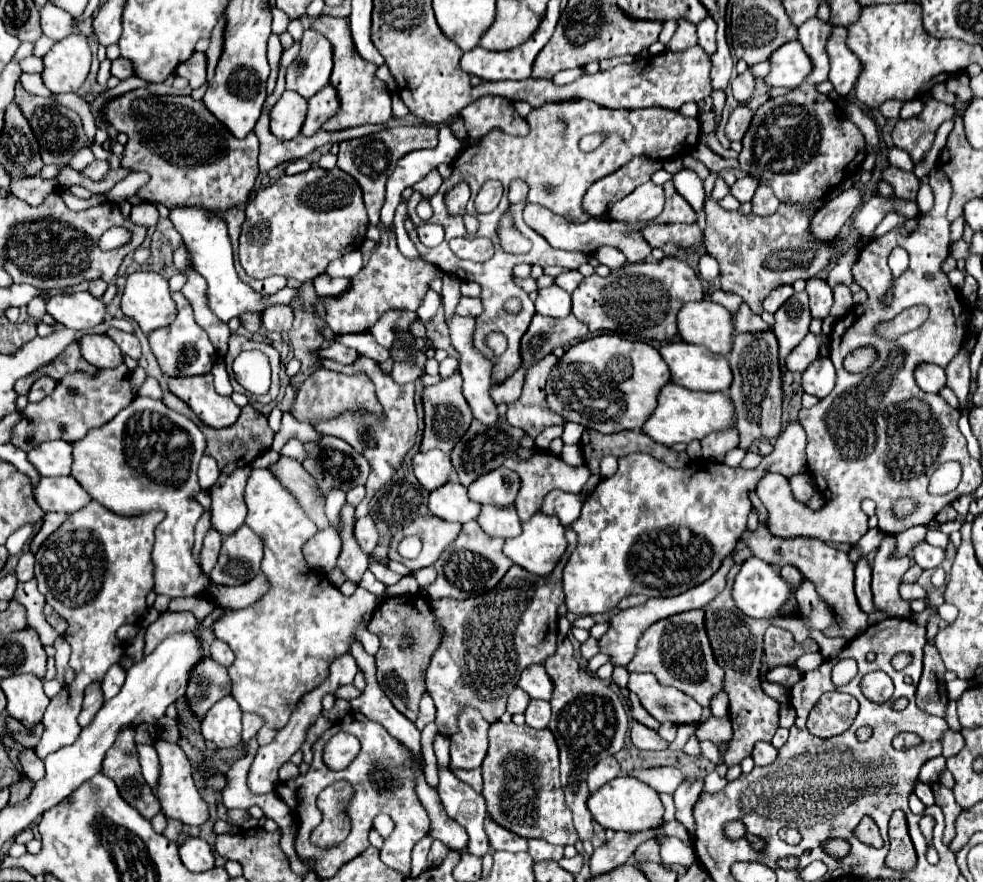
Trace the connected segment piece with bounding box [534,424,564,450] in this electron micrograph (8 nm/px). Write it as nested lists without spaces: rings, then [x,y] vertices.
[[[564,424],[561,426],[551,426],[545,428],[534,440],[535,445],[541,449],[548,449],[550,443],[558,437],[561,437]]]

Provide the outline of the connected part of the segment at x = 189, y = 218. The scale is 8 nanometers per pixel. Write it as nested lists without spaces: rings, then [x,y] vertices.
[[[174,206],[174,208],[170,208],[168,220],[182,234],[184,244],[190,248],[188,252],[192,254],[194,268],[206,278],[208,306],[210,306],[210,310],[214,310],[214,314],[222,322],[228,322],[230,318],[236,318],[246,312],[262,314],[266,308],[270,308],[274,304],[290,304],[298,296],[298,292],[292,288],[284,288],[272,296],[264,296],[264,294],[258,294],[256,290],[252,290],[252,286],[244,284],[238,278],[238,274],[234,270],[234,262],[232,262],[232,246],[230,246],[230,238],[226,232],[226,222],[222,216],[212,214],[208,208],[202,208],[202,206]]]

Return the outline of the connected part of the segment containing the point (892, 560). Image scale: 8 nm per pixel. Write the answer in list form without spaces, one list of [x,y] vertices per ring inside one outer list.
[[[884,536],[872,562],[872,594],[878,610],[890,618],[910,618],[910,604],[898,594],[900,578],[908,570],[910,558],[896,558],[896,538]]]

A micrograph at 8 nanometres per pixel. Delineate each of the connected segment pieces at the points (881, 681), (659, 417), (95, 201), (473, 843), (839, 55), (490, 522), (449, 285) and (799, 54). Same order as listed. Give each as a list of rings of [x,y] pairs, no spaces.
[[[870,672],[870,674],[866,674],[862,678],[860,690],[870,702],[884,704],[884,702],[890,700],[890,696],[894,692],[894,686],[892,686],[892,680],[890,680],[888,674],[884,674],[884,672]]]
[[[668,382],[666,388],[662,388],[662,394],[658,396],[658,408],[654,410],[654,416],[646,420],[642,426],[642,432],[648,434],[652,440],[670,446],[676,442],[692,442],[708,436],[710,432],[722,432],[736,426],[736,410],[734,402],[724,392],[694,392],[688,388],[682,388],[674,382]]]
[[[61,186],[59,192],[68,208],[74,211],[85,210],[106,201],[104,195],[94,195],[93,197],[86,200],[80,199],[74,196],[65,186]]]
[[[460,782],[460,786],[448,784],[448,788],[442,788],[442,784],[440,784],[440,792],[444,792],[444,800],[450,800],[450,818],[456,820],[460,826],[464,826],[466,832],[468,832],[468,836],[470,836],[470,842],[468,842],[470,854],[480,856],[480,858],[486,856],[486,854],[490,854],[490,846],[486,842],[486,832],[484,832],[486,804],[482,802],[482,796],[478,792],[474,792],[470,786],[466,786],[464,782]]]
[[[834,26],[832,36],[828,38],[828,44],[826,44],[826,50],[828,50],[828,56],[830,56],[830,76],[828,76],[828,80],[832,82],[834,90],[842,96],[850,94],[850,90],[854,88],[854,84],[856,84],[856,80],[862,72],[862,62],[846,46],[846,36],[848,36],[846,28]]]
[[[482,506],[482,514],[478,516],[478,524],[488,536],[498,538],[514,538],[522,532],[520,518],[516,508],[498,508],[498,506]]]
[[[444,274],[444,286],[442,286],[442,304],[444,304],[444,314],[446,314],[446,320],[452,318],[454,314],[454,308],[458,304],[458,298],[462,296],[460,294],[460,278],[454,278],[452,274]]]
[[[798,40],[780,46],[772,58],[772,72],[766,76],[770,86],[800,86],[804,78],[812,72],[812,60]]]

